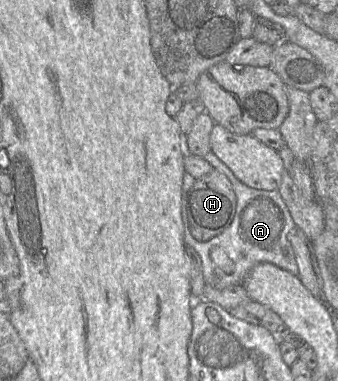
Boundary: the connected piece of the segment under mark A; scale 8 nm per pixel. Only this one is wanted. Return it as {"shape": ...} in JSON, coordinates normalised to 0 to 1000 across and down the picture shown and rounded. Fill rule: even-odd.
{"shape":[[[624,396],[607,407],[607,420],[636,444],[672,462],[698,512],[698,551],[678,596],[618,633],[592,635],[565,617],[553,572],[553,509],[577,478],[562,457],[547,451],[538,483],[536,572],[544,596],[544,635],[571,651],[595,677],[601,730],[609,748],[660,759],[683,748],[716,748],[737,711],[763,690],[802,690],[882,724],[882,696],[873,680],[852,614],[879,598],[861,562],[822,499],[787,501],[743,493],[707,475],[680,444]],[[633,648],[654,648],[692,693],[683,717],[666,717],[624,680],[621,661]]]}

